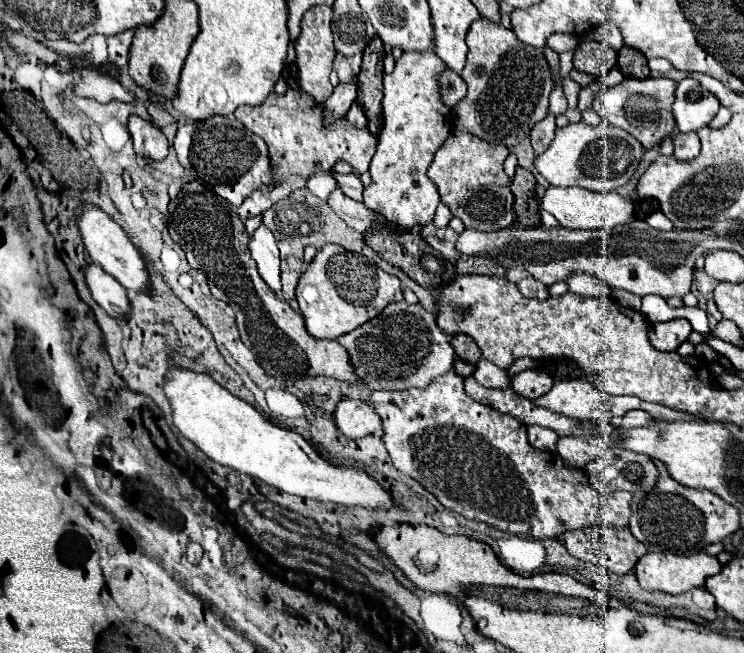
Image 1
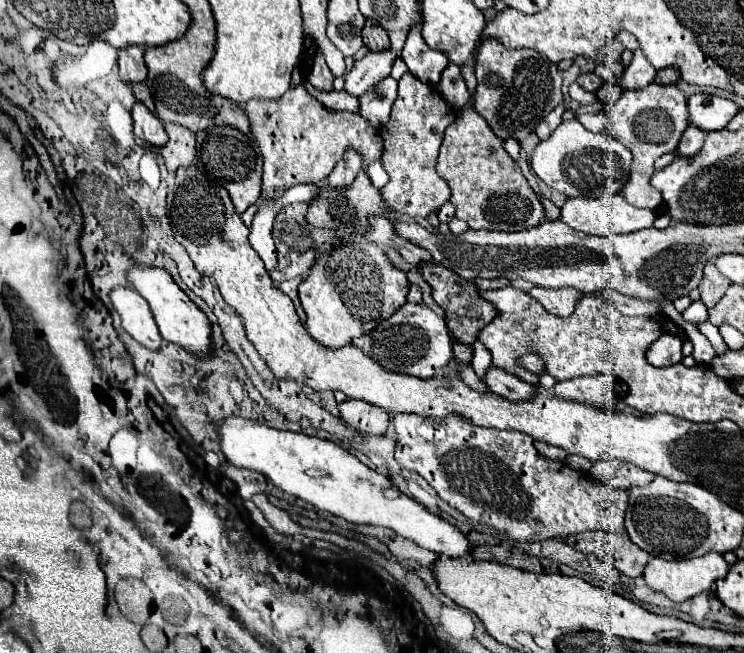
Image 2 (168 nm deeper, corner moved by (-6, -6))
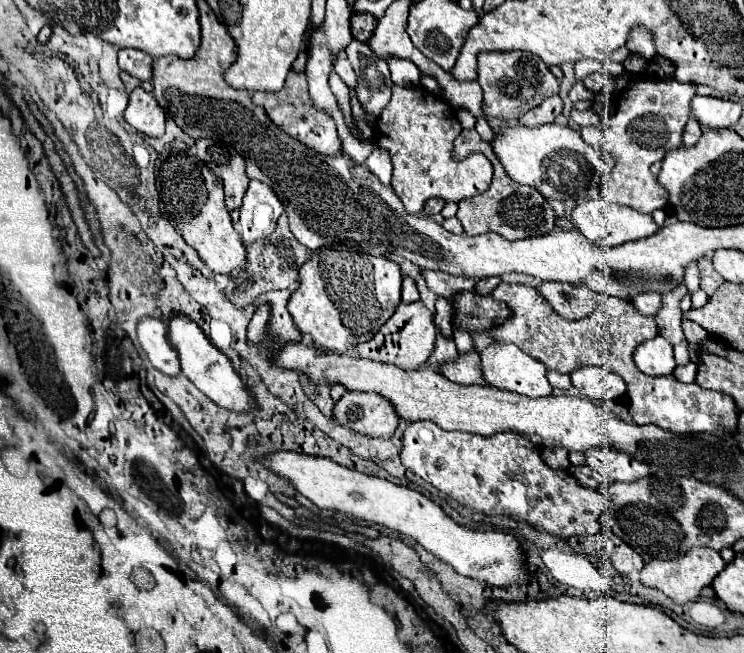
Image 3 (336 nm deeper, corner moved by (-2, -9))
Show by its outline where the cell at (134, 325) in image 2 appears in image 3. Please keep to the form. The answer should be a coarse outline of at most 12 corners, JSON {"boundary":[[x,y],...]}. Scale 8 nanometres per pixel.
{"boundary":[[144,316],[136,334],[148,360],[168,376],[180,374],[166,324]]}

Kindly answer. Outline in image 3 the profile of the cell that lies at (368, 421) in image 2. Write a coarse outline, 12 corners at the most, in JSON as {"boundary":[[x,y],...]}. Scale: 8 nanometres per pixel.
{"boundary":[[346,392],[334,406],[342,426],[390,438],[394,406],[368,392]]}

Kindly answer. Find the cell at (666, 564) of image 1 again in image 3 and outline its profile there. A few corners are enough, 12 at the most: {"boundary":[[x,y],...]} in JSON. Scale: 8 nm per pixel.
{"boundary":[[712,548],[678,560],[650,560],[640,570],[648,588],[686,604],[726,564]]}

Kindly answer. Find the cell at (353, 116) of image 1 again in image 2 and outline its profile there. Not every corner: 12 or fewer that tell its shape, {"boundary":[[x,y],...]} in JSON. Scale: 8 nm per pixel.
{"boundary":[[388,75],[360,97],[360,115],[386,125],[398,81]]}

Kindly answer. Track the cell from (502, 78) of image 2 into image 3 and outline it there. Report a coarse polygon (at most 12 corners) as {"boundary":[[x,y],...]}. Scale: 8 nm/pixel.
{"boundary":[[482,52],[482,110],[516,122],[558,94],[530,52]]}

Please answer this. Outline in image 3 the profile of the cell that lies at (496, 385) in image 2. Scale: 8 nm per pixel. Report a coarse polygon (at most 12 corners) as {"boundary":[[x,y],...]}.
{"boundary":[[478,352],[440,364],[448,380],[486,386]]}

